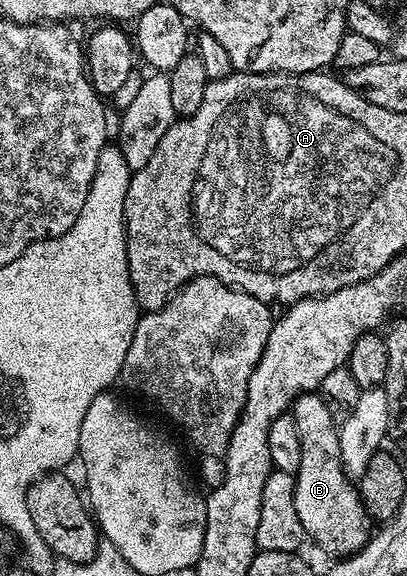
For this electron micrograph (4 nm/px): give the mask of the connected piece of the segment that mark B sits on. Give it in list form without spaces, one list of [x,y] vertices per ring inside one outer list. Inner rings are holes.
[[[306,391],[304,395],[296,397],[291,404],[289,414],[297,425],[297,437],[301,437],[301,465],[295,472],[295,504],[297,505],[297,517],[303,526],[304,536],[315,543],[331,557],[346,557],[367,544],[373,534],[373,520],[367,514],[363,499],[359,496],[359,488],[352,480],[348,479],[343,471],[341,461],[341,449],[339,448],[339,428],[336,416],[323,400],[322,394]]]

